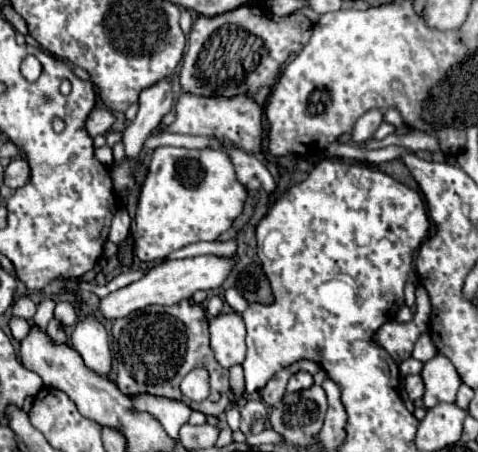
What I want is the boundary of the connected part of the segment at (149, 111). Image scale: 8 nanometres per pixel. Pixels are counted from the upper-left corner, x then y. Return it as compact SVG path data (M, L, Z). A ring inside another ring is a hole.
M167 77L139 93L137 117L123 131L123 145L125 145L127 157L133 159L139 155L145 139L161 125L163 115L171 111L171 105L173 105L171 85L173 85L171 77Z

